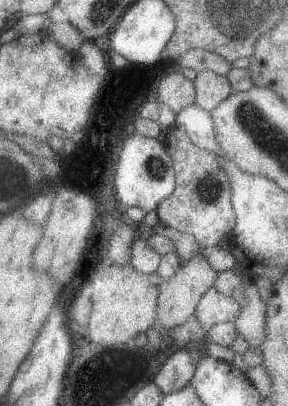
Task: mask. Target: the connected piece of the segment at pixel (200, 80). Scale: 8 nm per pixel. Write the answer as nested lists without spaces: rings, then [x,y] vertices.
[[[198,72],[194,78],[195,104],[209,113],[232,92],[225,76],[212,72]]]

